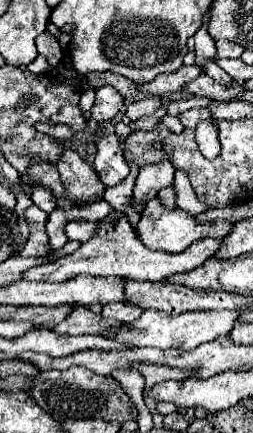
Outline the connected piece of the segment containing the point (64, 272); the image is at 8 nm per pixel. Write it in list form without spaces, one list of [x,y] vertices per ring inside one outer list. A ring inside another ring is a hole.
[[[110,212],[110,218],[106,216],[100,222],[100,228],[96,230],[96,234],[88,242],[84,242],[80,246],[80,250],[76,250],[70,256],[60,258],[58,262],[36,266],[36,268],[28,270],[28,274],[24,274],[24,280],[48,280],[48,282],[60,280],[62,282],[62,280],[84,274],[84,276],[120,276],[120,278],[128,278],[128,280],[160,282],[172,274],[190,272],[190,270],[198,268],[208,258],[212,258],[222,244],[222,238],[202,238],[202,240],[194,242],[192,246],[188,246],[188,250],[184,250],[180,254],[170,254],[170,252],[162,252],[162,250],[148,250],[138,240],[134,228],[128,224],[128,216],[118,214],[118,212]],[[110,218],[120,218],[120,220],[116,224],[110,224]]]

